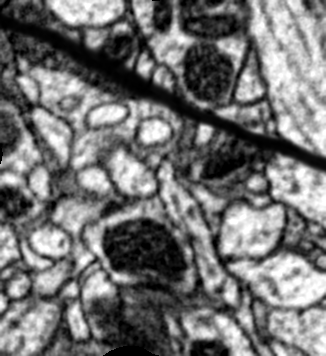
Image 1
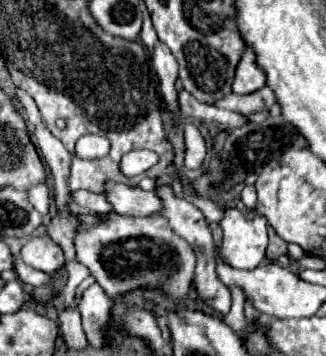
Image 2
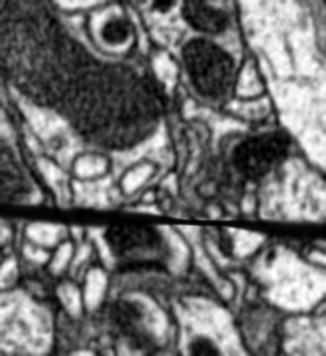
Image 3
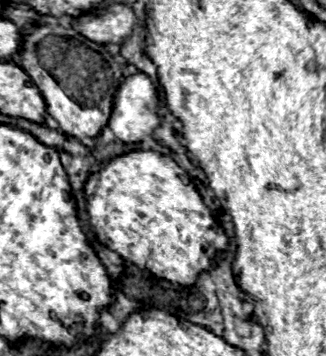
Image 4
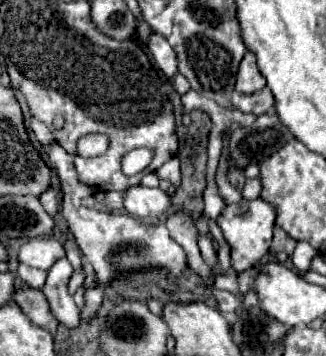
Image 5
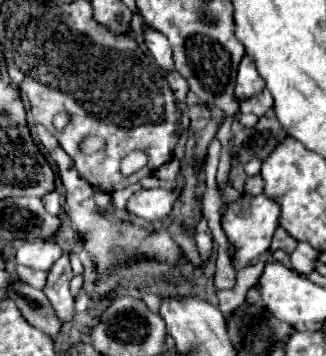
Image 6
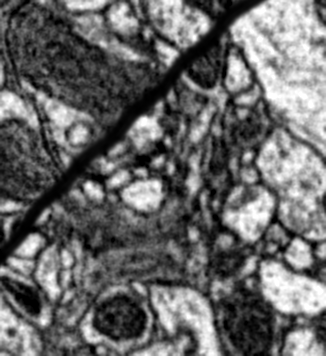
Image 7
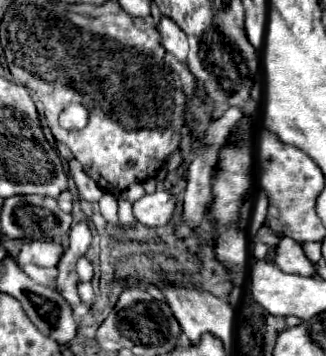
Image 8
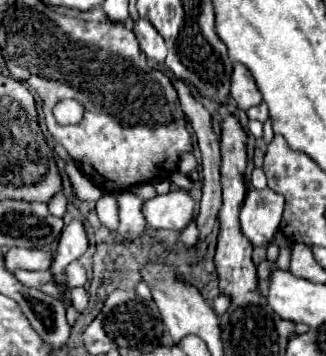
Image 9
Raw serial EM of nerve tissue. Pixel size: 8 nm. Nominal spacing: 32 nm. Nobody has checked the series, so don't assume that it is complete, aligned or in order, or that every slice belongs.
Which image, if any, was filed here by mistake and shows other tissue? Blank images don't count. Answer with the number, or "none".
4

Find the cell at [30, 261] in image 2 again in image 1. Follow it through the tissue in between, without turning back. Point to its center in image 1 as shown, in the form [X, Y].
[49, 241]

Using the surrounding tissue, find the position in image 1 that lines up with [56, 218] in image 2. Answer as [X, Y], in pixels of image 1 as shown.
[61, 206]

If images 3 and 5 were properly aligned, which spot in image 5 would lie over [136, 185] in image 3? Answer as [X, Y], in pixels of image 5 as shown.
[139, 166]

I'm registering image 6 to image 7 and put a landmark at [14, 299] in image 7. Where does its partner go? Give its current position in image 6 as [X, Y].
[27, 312]

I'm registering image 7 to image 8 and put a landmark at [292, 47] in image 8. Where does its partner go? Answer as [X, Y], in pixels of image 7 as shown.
[288, 31]

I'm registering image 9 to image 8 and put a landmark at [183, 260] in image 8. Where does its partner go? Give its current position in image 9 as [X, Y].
[188, 264]

